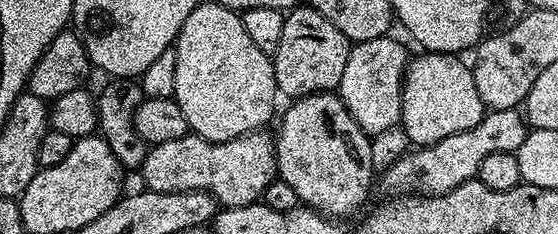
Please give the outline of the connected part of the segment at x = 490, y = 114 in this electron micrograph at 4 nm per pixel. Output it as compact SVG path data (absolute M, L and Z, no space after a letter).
M519 108L493 109L485 112L478 127L470 127L470 131L458 131L458 135L450 135L433 145L417 148L416 153L408 153L400 157L384 173L384 185L392 195L435 195L445 193L462 183L473 180L482 167L482 159L486 155L494 155L494 151L516 153L518 147L530 132L526 118Z

